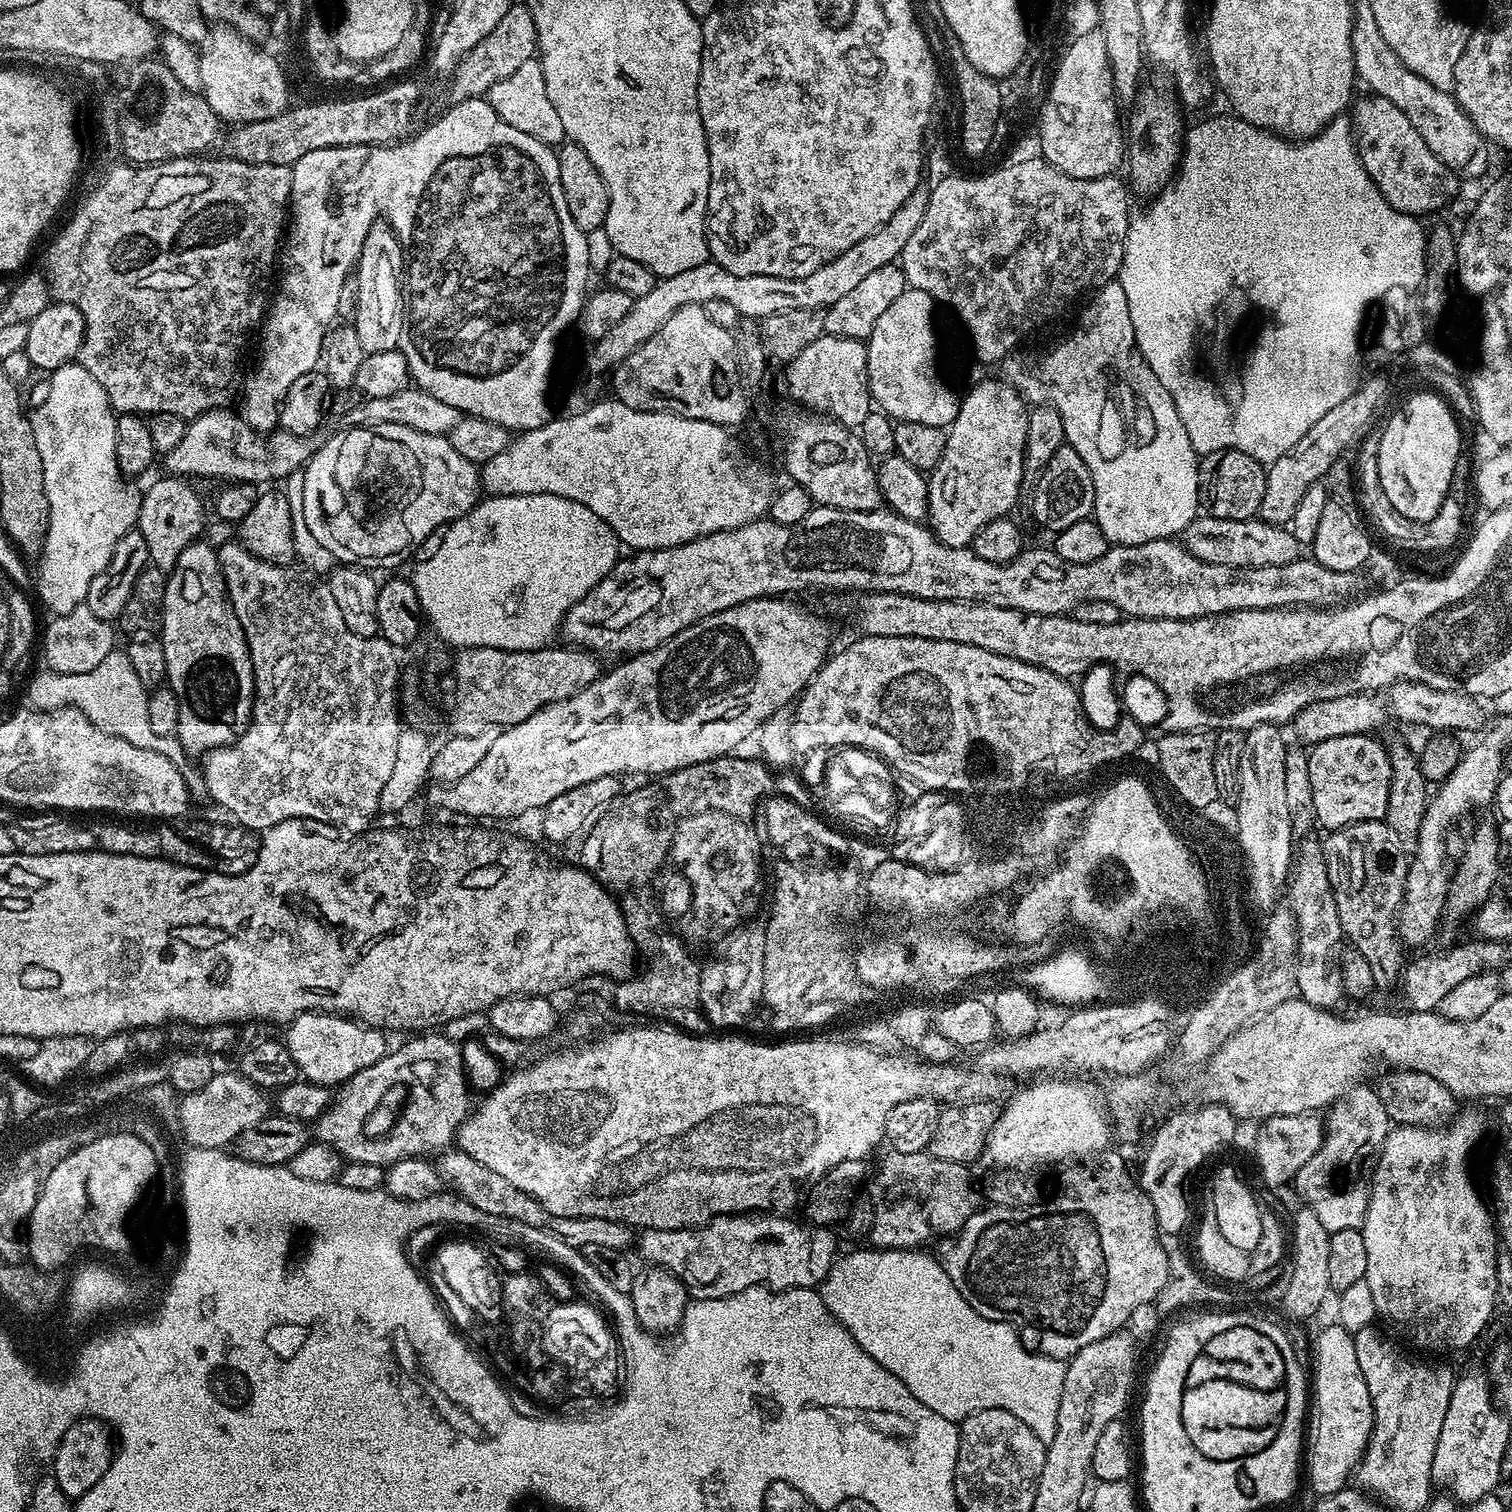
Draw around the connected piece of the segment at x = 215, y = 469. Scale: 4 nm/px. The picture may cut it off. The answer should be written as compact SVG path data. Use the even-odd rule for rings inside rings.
M217 408L189 423L182 442L174 450L163 453L162 460L169 473L181 478L192 476L217 476L220 482L243 482L264 486L267 480L280 480L303 469L308 459L316 452L318 440L315 435L299 436L276 430L263 444L261 437L245 422L243 415L232 413L228 408Z

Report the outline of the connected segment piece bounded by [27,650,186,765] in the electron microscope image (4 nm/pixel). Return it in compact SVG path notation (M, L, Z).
M113 650L108 657L102 658L94 670L86 670L86 674L58 674L41 670L28 684L27 703L39 712L53 712L56 708L76 708L94 726L106 730L106 734L114 734L118 738L126 738L130 746L142 746L146 750L154 750L170 762L183 765L186 760L184 747L175 735L157 734L150 726L150 718L146 715L148 692L138 682L138 674L134 674L134 666L130 666L127 651Z

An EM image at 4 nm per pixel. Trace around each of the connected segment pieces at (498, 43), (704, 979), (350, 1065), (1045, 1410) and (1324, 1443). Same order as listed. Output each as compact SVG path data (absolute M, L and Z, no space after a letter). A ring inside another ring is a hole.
M513 3L501 22L498 22L494 30L464 56L462 62L452 73L451 99L459 102L487 95L490 86L495 82L508 78L523 63L535 59L538 49L537 27L534 24L532 12L525 3Z
M745 922L727 931L724 936L727 942L722 952L726 958L716 958L708 963L704 962L700 967L700 1008L713 1029L738 1028L744 1025L751 1018L756 1008L759 1009L763 1001L765 974L768 969L768 961L765 958L766 934L768 931L763 923L754 923L755 922Z
M302 1012L289 1021L285 1029L284 1041L290 1056L294 1059L295 1065L300 1070L300 1076L311 1081L312 1084L324 1087L337 1087L347 1083L347 1080L360 1073L364 1069L369 1069L374 1062L378 1062L384 1055L387 1055L385 1036L379 1029L363 1026L349 1017L337 1016L335 1013L324 1012Z
M857 1250L848 1255L841 1255L833 1263L832 1268L828 1271L828 1277L818 1288L820 1295L824 1297L824 1305L829 1308L836 1321L851 1334L854 1342L858 1342L858 1346L862 1346L862 1350L868 1352L874 1348L874 1345L879 1344L878 1348L882 1351L880 1361L883 1367L890 1370L890 1374L894 1374L894 1378L901 1380L910 1390L910 1394L914 1394L914 1398L918 1398L918 1402L922 1402L922 1406L930 1406L930 1410L934 1410L934 1414L942 1414L942 1418L950 1420L950 1414L967 1414L969 1416L991 1408L1010 1410L1010 1414L1014 1414L1014 1418L1022 1418L1022 1422L1026 1422L1026 1426L1030 1426L1030 1430L1034 1430L1034 1434L1038 1434L1038 1438L1045 1446L1054 1442L1055 1430L1058 1428L1058 1404L1063 1390L1065 1361L1056 1360L1052 1356L1027 1352L1022 1346L1016 1329L1002 1322L994 1322L990 1318L982 1318L982 1314L978 1314L978 1310L974 1310L974 1306L970 1306L970 1302L966 1302L966 1298L962 1298L962 1294L958 1294L958 1286L954 1286L954 1282L950 1282L950 1274L946 1274L946 1270L935 1255L927 1256L924 1250L869 1251Z
M1339 1322L1331 1323L1314 1336L1316 1373L1310 1376L1314 1399L1306 1416L1306 1476L1308 1472L1317 1497L1334 1494L1353 1479L1372 1437L1374 1418L1370 1390L1366 1390L1366 1378L1362 1378L1354 1351L1354 1335Z

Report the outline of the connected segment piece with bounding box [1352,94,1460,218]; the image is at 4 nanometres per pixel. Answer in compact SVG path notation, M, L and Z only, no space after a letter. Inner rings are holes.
M1375 94L1364 96L1353 105L1352 121L1357 152L1377 190L1390 206L1417 218L1444 207L1458 192L1457 176L1431 153L1398 106Z

